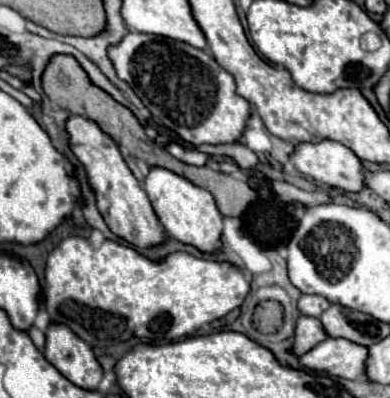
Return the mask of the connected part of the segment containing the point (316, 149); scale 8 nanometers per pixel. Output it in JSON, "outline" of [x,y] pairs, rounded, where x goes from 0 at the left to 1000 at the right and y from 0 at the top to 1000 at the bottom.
{"outline":[[[826,352],[826,357],[769,357],[759,362],[759,377],[744,392],[749,412],[779,437],[805,447],[821,462],[841,462],[856,467],[867,477],[887,477],[887,482],[923,482],[933,467],[933,417],[923,407],[923,397],[913,387],[903,387],[903,377],[892,377],[892,367],[856,357],[856,352]]]}

